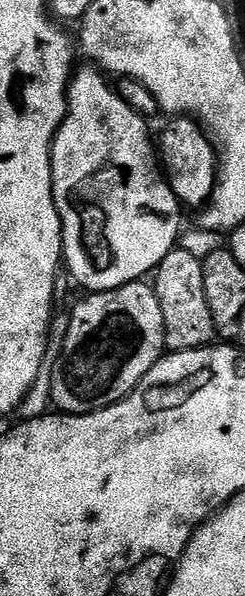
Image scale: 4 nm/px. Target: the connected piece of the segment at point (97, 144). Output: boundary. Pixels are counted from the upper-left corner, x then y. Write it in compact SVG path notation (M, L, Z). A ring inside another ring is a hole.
M86 65L83 71L75 70L70 80L68 92L68 106L66 119L54 138L54 147L50 151L50 164L52 165L52 185L54 186L54 200L56 209L60 213L62 222L62 254L64 256L65 270L70 270L70 275L82 287L87 287L87 292L111 291L122 287L126 283L139 282L161 265L170 251L174 250L183 234L182 214L184 208L178 198L172 193L170 184L166 182L165 174L160 166L159 156L156 154L156 143L150 140L150 131L147 120L138 115L125 101L120 98L117 90L112 86L111 80L97 66Z

